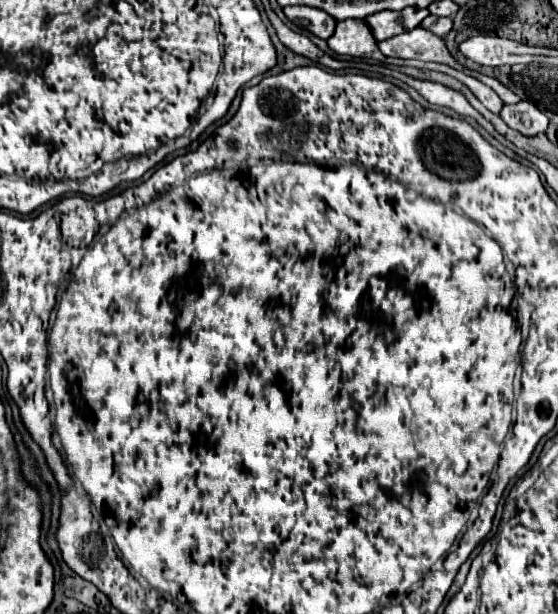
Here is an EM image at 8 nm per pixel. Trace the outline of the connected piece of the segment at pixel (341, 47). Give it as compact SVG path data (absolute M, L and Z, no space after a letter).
M346 19L346 21L338 21L338 23L336 23L334 35L328 39L328 45L330 45L330 49L332 49L334 53L338 53L338 55L372 57L372 59L376 59L376 61L394 63L394 65L410 65L410 63L414 63L414 65L418 67L416 61L400 61L400 59L388 59L388 57L384 57L384 55L380 53L380 49L378 49L378 41L376 41L374 35L370 33L370 29L368 29L368 25L366 25L364 19Z

